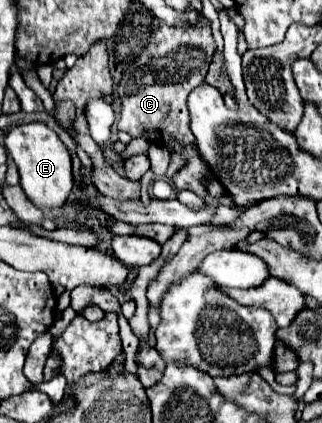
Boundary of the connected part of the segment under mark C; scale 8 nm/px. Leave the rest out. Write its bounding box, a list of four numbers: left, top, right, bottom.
[116,24,216,146]

